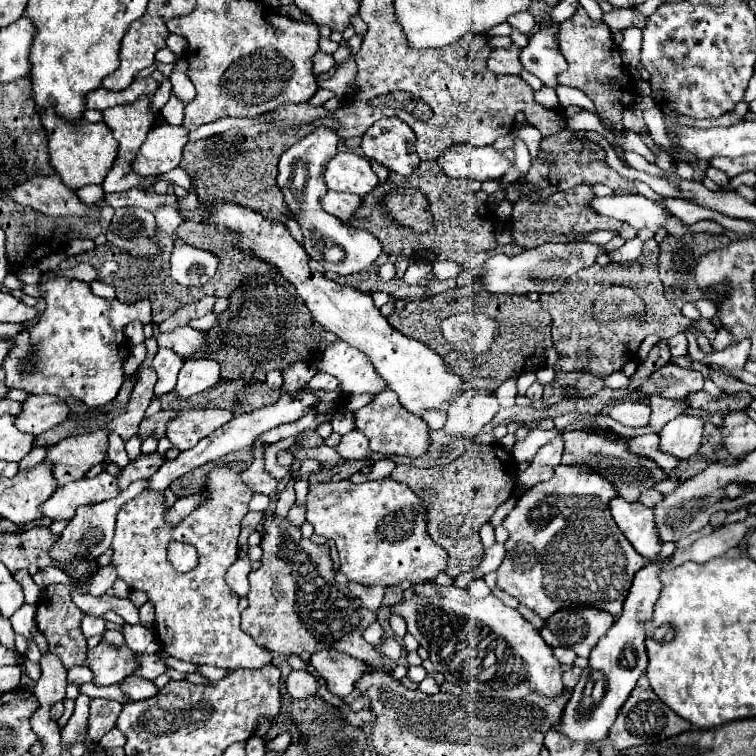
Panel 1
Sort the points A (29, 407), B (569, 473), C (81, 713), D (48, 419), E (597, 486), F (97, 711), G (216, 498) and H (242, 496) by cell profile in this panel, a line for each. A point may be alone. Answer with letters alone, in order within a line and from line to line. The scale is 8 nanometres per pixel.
A D
B E
C
F
G H

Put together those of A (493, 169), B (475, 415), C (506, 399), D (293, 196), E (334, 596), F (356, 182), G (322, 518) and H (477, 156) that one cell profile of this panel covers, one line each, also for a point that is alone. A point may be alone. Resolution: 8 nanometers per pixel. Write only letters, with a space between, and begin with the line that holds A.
A H
B
C
D
E
F
G

